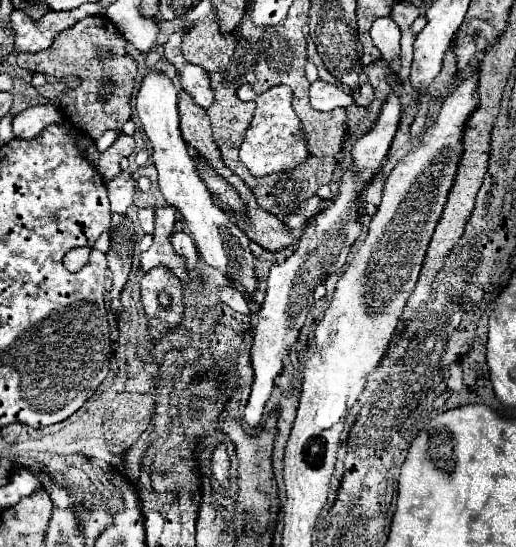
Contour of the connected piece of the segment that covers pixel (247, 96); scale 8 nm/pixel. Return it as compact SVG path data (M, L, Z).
M244 84L237 91L237 95L243 101L253 100L257 104L253 122L247 128L247 134L239 148L239 158L253 176L289 172L289 170L295 170L299 164L303 164L309 158L305 130L303 130L297 114L291 108L293 94L289 92L289 86L283 86L283 84L273 86L263 94L263 98L259 98L248 84Z

